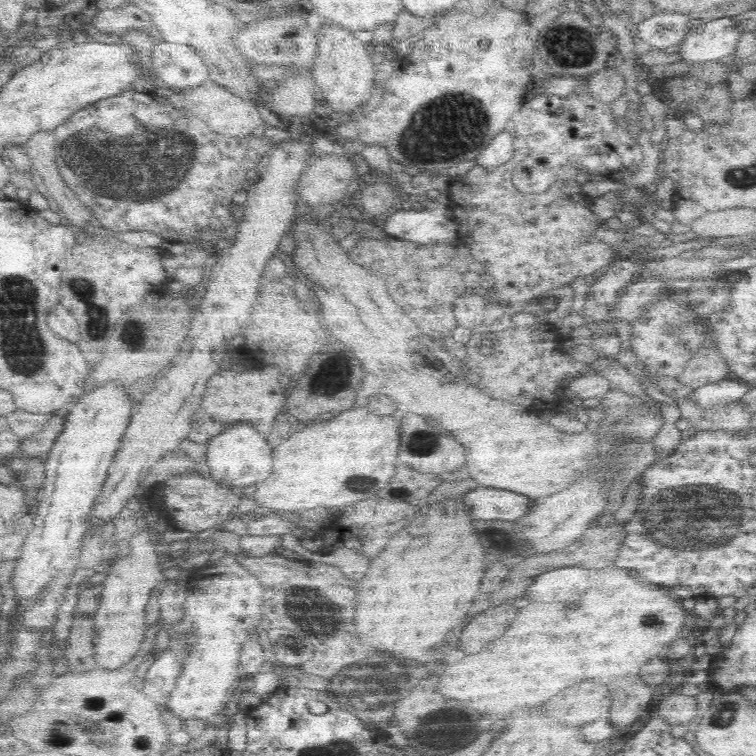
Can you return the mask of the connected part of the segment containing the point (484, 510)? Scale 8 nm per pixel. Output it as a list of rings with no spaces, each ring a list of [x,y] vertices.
[[[478,486],[457,497],[464,506],[470,506],[474,519],[516,521],[526,512],[534,500],[514,491]]]

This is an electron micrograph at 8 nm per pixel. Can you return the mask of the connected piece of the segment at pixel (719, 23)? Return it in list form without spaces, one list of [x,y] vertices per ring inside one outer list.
[[[730,16],[694,22],[670,56],[694,64],[713,61],[720,65],[736,55],[741,33]]]

